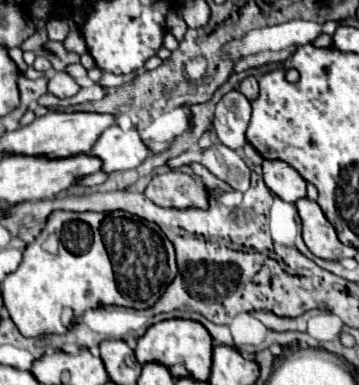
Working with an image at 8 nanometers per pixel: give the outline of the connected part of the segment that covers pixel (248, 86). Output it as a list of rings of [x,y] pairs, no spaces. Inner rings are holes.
[[[246,77],[242,83],[240,83],[240,87],[238,87],[238,91],[240,93],[244,93],[250,101],[252,99],[256,99],[256,95],[258,95],[258,81],[256,81],[256,77]]]

